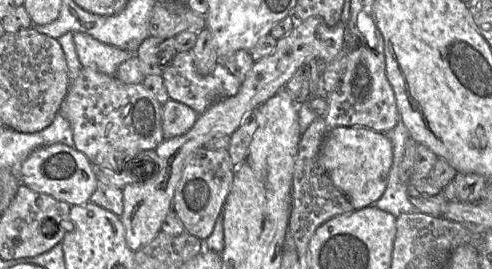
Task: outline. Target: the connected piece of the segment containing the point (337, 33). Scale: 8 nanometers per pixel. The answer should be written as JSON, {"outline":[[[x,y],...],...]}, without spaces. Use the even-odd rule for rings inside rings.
{"outline":[[[321,17],[297,21],[295,27],[277,41],[270,55],[254,62],[235,96],[211,105],[198,116],[188,132],[166,139],[156,147],[155,152],[160,159],[159,172],[144,182],[128,184],[122,189],[123,213],[120,219],[125,229],[126,243],[133,252],[149,244],[161,231],[167,213],[173,209],[176,188],[191,155],[215,136],[231,136],[248,114],[283,90],[295,72],[313,58],[322,59],[325,63],[332,61],[343,51],[345,27],[341,22],[329,26]]]}

